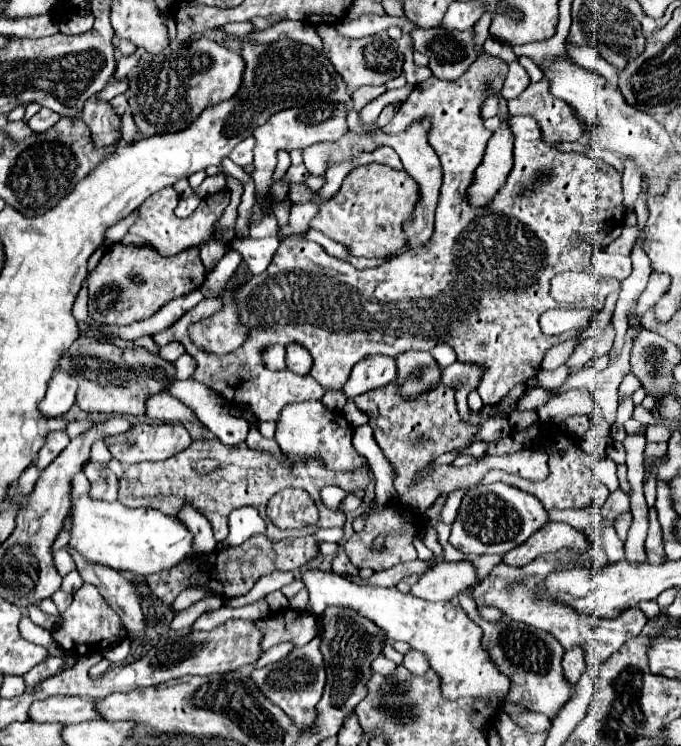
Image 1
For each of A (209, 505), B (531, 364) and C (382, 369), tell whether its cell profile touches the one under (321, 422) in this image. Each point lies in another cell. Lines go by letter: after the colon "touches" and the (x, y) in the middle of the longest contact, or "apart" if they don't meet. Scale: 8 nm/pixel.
A: touches (322, 461)
B: touches (295, 402)
C: apart

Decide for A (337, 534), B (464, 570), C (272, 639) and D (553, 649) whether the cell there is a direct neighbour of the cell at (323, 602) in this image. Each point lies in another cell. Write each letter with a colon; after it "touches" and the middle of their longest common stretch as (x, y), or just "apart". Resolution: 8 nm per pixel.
A: apart
B: touches (429, 600)
C: touches (311, 613)
D: touches (484, 649)

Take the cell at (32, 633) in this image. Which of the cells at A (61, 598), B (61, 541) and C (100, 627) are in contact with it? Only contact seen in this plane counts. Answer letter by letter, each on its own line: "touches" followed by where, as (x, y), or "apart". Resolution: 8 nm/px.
A: apart
B: apart
C: touches (57, 643)

